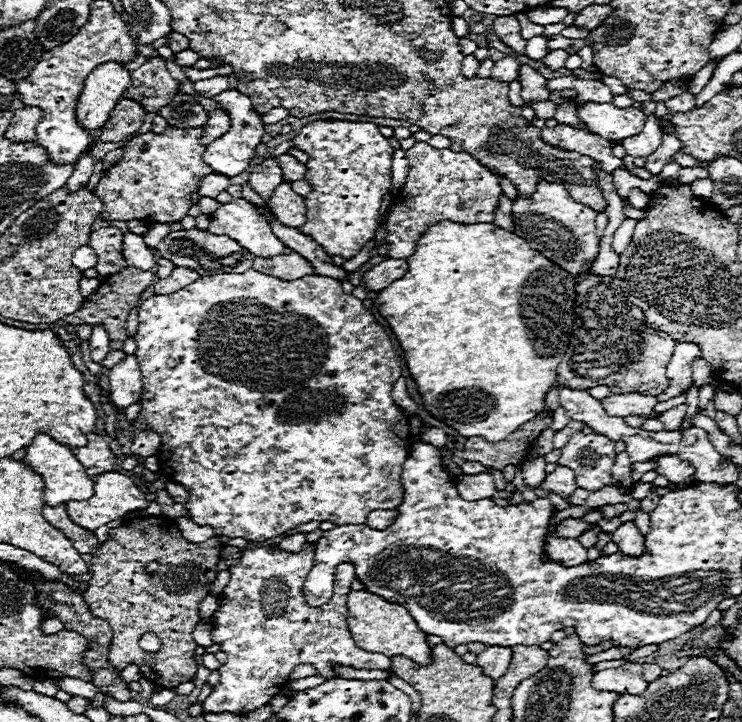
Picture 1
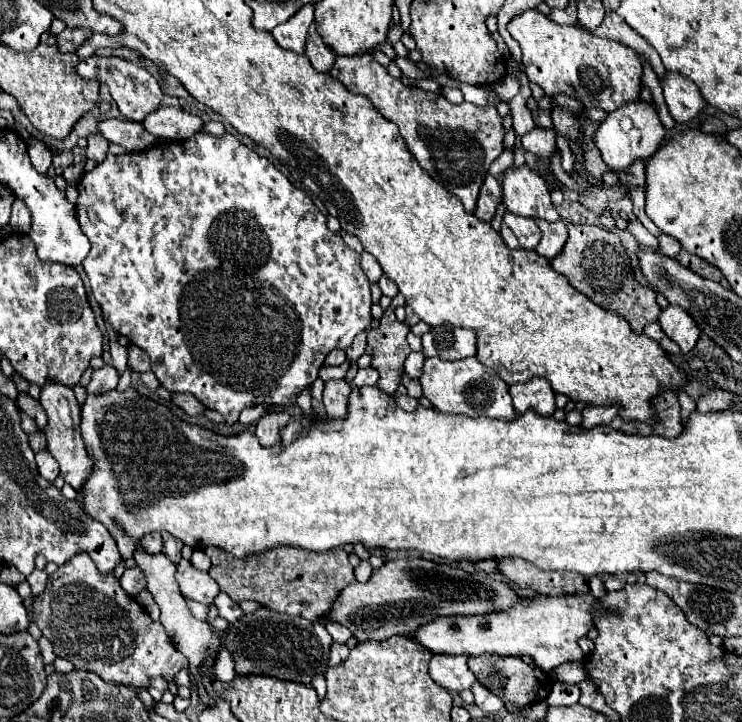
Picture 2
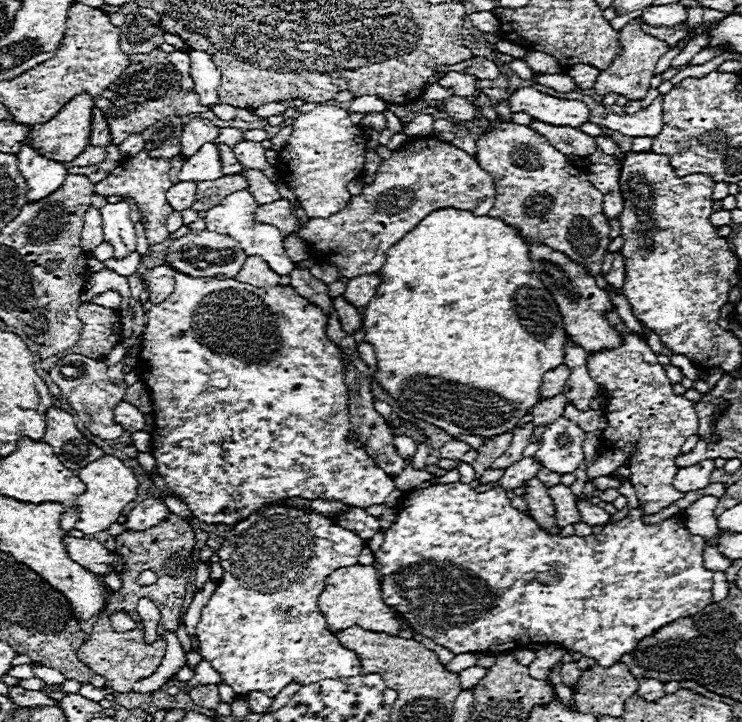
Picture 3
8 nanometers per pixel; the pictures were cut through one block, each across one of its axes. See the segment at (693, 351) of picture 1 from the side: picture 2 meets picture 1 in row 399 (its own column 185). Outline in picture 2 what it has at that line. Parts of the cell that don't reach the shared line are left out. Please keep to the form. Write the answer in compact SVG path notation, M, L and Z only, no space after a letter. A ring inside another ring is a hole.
M74 556L66 564L58 566L58 570L48 578L46 590L34 600L34 622L42 630L42 634L52 642L56 656L66 658L78 670L88 670L98 674L106 682L118 682L126 686L148 688L148 678L152 676L176 676L180 670L188 670L188 660L182 656L172 640L166 636L162 624L154 622L146 610L136 602L134 596L122 592L120 580L114 572L98 572L94 562L88 556Z

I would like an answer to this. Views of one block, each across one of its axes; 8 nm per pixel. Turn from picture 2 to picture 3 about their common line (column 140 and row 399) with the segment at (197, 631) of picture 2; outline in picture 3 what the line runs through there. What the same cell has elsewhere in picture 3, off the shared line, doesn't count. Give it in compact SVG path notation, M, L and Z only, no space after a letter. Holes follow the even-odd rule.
M558 394L550 400L544 400L540 404L536 404L522 420L520 424L524 422L534 422L534 426L546 426L546 424L552 424L552 420L560 418L564 414L564 408L572 404L564 394Z

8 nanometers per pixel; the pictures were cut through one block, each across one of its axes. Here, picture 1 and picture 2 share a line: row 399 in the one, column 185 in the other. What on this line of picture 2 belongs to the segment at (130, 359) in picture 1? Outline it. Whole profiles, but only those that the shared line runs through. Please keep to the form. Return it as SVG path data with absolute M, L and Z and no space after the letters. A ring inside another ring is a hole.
M160 106L156 112L146 116L142 124L152 136L166 140L188 140L200 132L204 126L202 118L188 114L182 108L164 108Z

